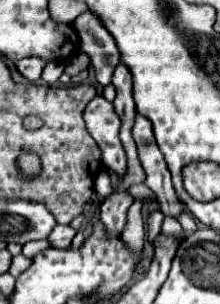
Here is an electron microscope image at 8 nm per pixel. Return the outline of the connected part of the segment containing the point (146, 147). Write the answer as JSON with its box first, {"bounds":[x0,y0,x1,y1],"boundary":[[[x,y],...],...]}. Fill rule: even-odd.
{"bounds":[132,114,184,218],"boundary":[[[136,114],[132,136],[134,136],[134,142],[138,146],[138,158],[142,162],[144,172],[146,172],[144,184],[156,194],[162,214],[170,216],[170,218],[178,218],[184,212],[184,208],[174,194],[174,188],[170,182],[170,172],[166,168],[164,156],[158,150],[158,144],[152,136],[150,120],[144,120],[144,116]]]}

